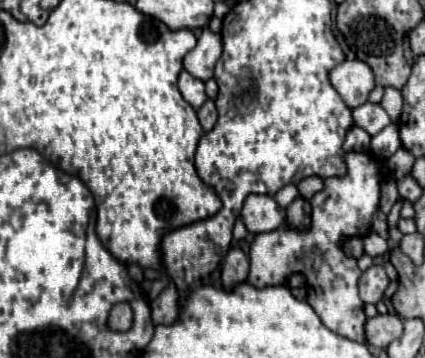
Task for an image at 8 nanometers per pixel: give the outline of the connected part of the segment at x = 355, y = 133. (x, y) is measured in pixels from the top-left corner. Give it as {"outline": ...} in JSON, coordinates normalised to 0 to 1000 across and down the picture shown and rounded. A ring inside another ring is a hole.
{"outline":[[[828,355],[814,377],[809,416],[814,422],[871,422],[871,394],[875,383],[852,355]]]}

